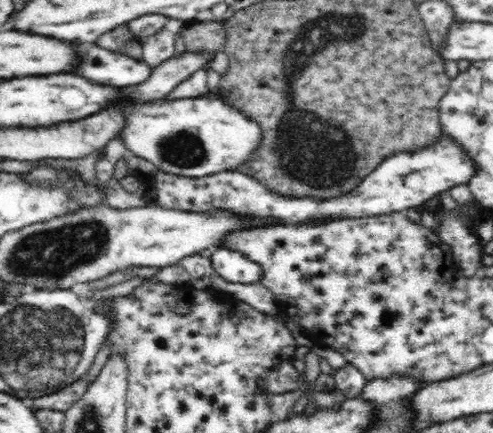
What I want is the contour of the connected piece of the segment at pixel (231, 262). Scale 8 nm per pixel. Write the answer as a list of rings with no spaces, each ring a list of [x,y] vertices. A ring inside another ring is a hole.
[[[223,246],[214,249],[210,259],[215,274],[220,275],[222,279],[226,279],[228,282],[240,284],[260,283],[262,267],[238,251]]]

